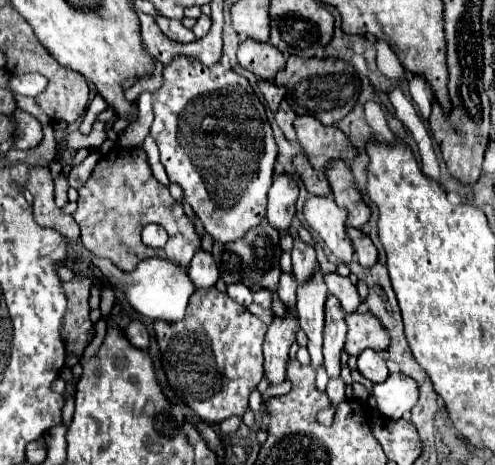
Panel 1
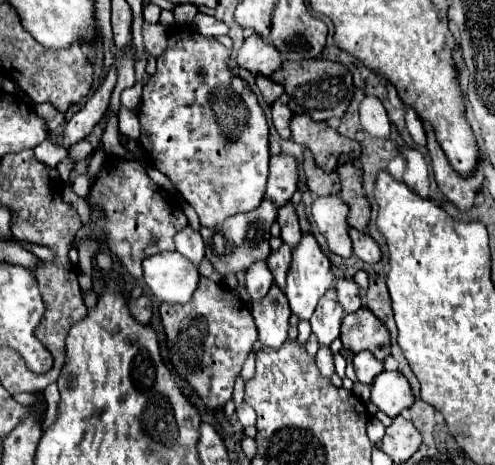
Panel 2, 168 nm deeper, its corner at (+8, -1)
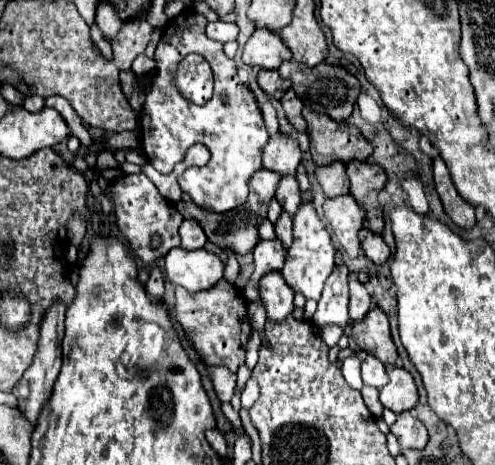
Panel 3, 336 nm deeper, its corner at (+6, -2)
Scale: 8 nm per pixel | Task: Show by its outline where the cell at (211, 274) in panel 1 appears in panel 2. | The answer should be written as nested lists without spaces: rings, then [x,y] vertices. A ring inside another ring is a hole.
[[[186,226],[184,230],[180,230],[174,238],[176,242],[176,250],[188,258],[194,266],[198,266],[204,260],[204,240],[198,232],[194,232],[190,226]]]

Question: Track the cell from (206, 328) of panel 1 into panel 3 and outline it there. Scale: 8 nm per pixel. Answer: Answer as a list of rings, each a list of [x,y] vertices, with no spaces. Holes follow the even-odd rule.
[[[226,279],[216,283],[212,289],[198,293],[176,287],[176,319],[206,365],[226,365],[230,371],[238,371],[240,363],[244,363],[246,341],[252,333],[252,327],[242,293]]]

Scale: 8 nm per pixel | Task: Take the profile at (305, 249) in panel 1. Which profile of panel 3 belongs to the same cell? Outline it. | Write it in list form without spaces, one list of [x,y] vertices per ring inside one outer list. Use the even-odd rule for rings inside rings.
[[[282,175],[278,181],[278,191],[276,191],[276,199],[280,201],[280,205],[290,211],[290,215],[294,215],[294,211],[298,209],[300,201],[302,201],[302,191],[298,187],[296,177],[292,175]]]

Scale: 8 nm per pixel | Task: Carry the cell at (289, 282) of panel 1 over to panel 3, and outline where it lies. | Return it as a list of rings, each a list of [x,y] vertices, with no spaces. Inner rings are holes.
[[[282,211],[274,227],[276,227],[276,235],[278,235],[278,239],[282,239],[284,247],[288,249],[290,243],[292,243],[292,217],[290,217],[290,213]]]

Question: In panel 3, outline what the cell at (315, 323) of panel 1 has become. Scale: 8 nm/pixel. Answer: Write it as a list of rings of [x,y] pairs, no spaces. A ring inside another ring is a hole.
[[[310,201],[300,203],[298,213],[294,213],[294,241],[288,249],[282,275],[294,291],[300,291],[306,299],[318,301],[324,281],[332,269],[334,269],[334,245],[332,245],[330,233],[326,231],[326,225],[322,223],[322,219],[316,215],[314,203]]]

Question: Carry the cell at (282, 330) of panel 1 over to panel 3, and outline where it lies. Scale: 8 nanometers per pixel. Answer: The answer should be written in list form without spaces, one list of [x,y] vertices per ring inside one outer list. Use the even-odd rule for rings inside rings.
[[[270,271],[270,275],[260,279],[260,295],[268,317],[274,321],[282,321],[294,311],[294,291],[290,291],[290,285],[282,279],[280,271]]]

